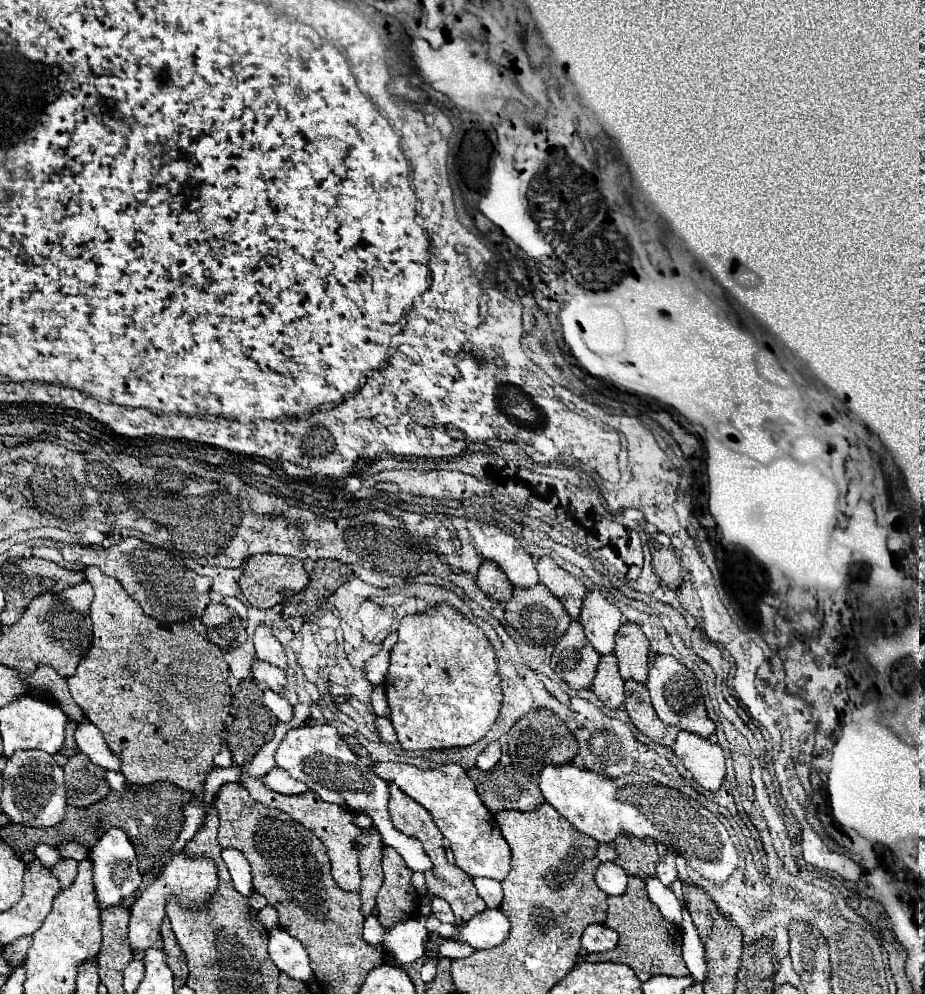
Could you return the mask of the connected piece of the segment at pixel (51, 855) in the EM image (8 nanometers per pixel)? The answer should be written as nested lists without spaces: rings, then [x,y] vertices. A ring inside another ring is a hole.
[[[38,845],[36,847],[36,859],[40,859],[48,869],[52,869],[60,861],[60,853],[58,853],[58,849],[54,849],[50,845]]]

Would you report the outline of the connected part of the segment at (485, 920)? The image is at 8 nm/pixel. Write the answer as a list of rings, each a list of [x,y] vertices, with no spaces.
[[[486,909],[462,925],[448,925],[436,921],[432,929],[448,939],[468,943],[474,949],[492,949],[508,937],[510,921],[502,915],[500,909]]]

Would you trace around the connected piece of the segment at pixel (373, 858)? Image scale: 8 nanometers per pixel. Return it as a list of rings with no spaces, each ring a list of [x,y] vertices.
[[[364,829],[362,837],[358,839],[360,843],[360,875],[362,875],[362,885],[360,885],[360,899],[362,899],[362,915],[368,917],[376,905],[376,893],[384,883],[384,875],[382,875],[382,841],[378,831],[372,829]]]

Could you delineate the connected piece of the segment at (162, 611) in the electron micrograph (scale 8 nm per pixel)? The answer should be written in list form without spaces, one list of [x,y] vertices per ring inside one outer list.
[[[126,537],[110,549],[64,547],[62,555],[70,563],[80,563],[84,567],[96,565],[104,575],[118,579],[120,585],[128,591],[128,595],[136,599],[148,615],[156,617],[162,623],[182,623],[190,619],[200,619],[210,603],[208,591],[212,585],[212,577],[198,575],[196,571],[188,569],[180,557],[152,543],[144,543],[138,537]]]

